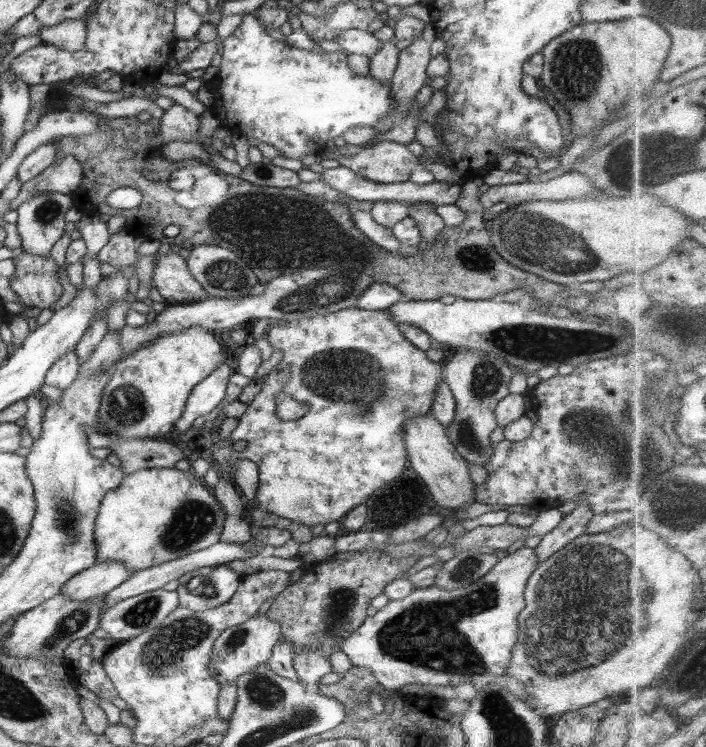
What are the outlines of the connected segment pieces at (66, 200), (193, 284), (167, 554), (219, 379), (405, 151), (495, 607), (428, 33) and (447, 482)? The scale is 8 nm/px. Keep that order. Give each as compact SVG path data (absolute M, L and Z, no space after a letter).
M52 191L36 193L32 198L20 203L16 208L18 219L15 225L21 250L50 257L52 247L64 234L64 226L66 226L64 216L72 207L73 200L69 194Z
M173 251L170 254L156 253L153 282L166 303L195 303L209 297L189 272L184 258Z
M146 468L125 475L122 484L106 492L101 500L94 526L98 550L96 563L122 561L136 572L209 548L221 542L225 512L220 506L214 493L206 488L203 478L198 478L192 469Z
M224 362L204 377L204 380L200 380L190 391L184 413L175 422L176 430L186 432L195 419L200 416L207 417L226 398L226 388L231 376L232 368Z
M384 140L371 146L365 146L351 156L336 155L340 165L350 168L380 184L406 182L412 171L420 166L419 159L406 147L395 141Z
M524 546L515 551L514 554L508 554L505 558L500 559L490 572L465 587L450 590L442 589L436 585L415 588L408 596L405 596L400 600L389 600L383 609L377 611L374 616L366 617L364 622L362 622L360 627L358 627L358 630L354 630L350 635L348 635L348 637L344 637L341 651L347 654L352 666L362 666L367 668L367 670L370 670L370 672L374 672L376 680L378 680L386 690L394 692L400 692L401 688L406 686L406 684L456 686L462 683L470 683L480 686L494 683L494 681L500 680L507 674L508 665L510 665L510 661L512 660L512 645L518 642L519 624L517 618L521 613L521 610L525 607L524 591L526 584L528 582L528 578L530 578L532 572L538 568L539 564L536 551L534 551L533 548Z
M428 23L425 25L422 34L416 38L416 40L413 40L412 44L400 51L397 68L394 75L391 77L392 81L390 81L390 87L393 87L392 97L396 99L396 107L400 109L400 114L396 115L404 115L406 109L408 109L410 99L414 99L420 88L425 86L424 82L426 82L426 79L429 77L428 74L426 74L428 62L432 60L430 44L432 44L436 38L436 29L432 24Z
M430 412L423 416L413 416L404 425L404 444L406 444L407 458L410 466L418 472L418 476L428 487L430 494L438 508L450 508L460 510L466 503L476 502L474 489L476 485L472 482L467 461L456 452L454 444L446 434L447 427L436 421Z

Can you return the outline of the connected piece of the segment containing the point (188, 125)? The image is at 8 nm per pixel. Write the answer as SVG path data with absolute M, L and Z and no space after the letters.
M178 103L170 106L165 110L160 122L162 144L170 141L196 142L200 118L186 107Z

